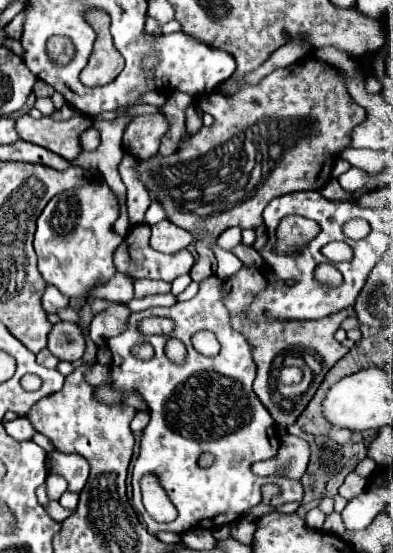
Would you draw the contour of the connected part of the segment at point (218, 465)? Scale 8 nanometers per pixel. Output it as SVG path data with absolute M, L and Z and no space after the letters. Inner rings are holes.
M210 276L200 282L198 294L188 302L176 302L170 308L148 308L142 312L134 312L128 318L126 330L108 340L108 348L112 352L112 378L110 384L96 388L96 396L100 396L100 400L106 404L116 404L120 402L120 398L116 396L114 388L136 390L150 408L150 424L142 434L140 454L132 468L132 502L136 512L146 522L146 530L154 536L160 532L184 534L186 530L196 526L212 528L234 522L252 506L262 502L264 484L280 486L280 494L270 500L272 506L302 502L304 490L300 482L280 476L262 478L252 474L250 470L254 462L270 460L276 456L280 448L280 438L274 428L272 416L252 392L252 382L256 378L252 348L250 342L246 342L246 336L230 326L230 312L224 306L222 284L224 282L218 276ZM146 316L166 316L176 322L174 338L182 340L186 346L186 360L182 364L174 364L168 360L164 352L168 338L146 338L136 330L136 324ZM198 330L210 330L216 334L222 344L218 356L206 358L192 348L190 338ZM144 342L152 344L154 348L154 356L150 360L140 360L132 354L132 348ZM204 452L210 452L214 456L214 464L210 468L202 468L198 464ZM146 472L154 472L160 476L164 490L178 510L178 518L174 522L156 522L144 510L138 480Z

